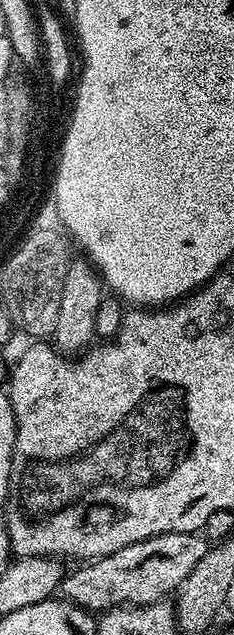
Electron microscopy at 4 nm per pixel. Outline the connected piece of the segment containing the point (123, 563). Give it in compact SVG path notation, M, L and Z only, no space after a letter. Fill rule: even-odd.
M201 532L196 533L161 533L143 541L132 543L128 547L120 547L120 551L109 553L107 557L87 560L79 569L65 574L60 586L60 593L67 601L91 611L115 609L117 605L150 605L153 601L169 598L175 591L181 590L183 583L192 575L192 567L204 559L208 541Z

